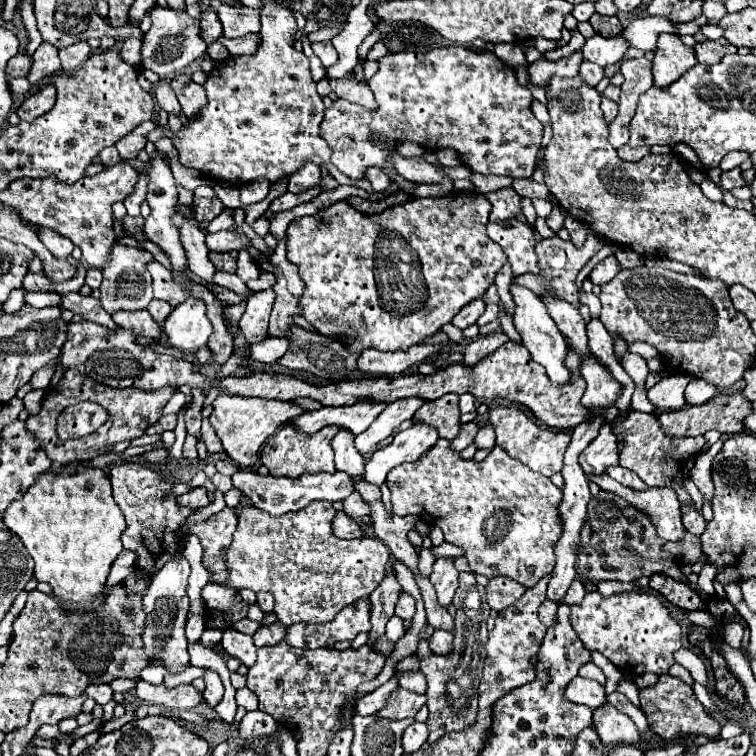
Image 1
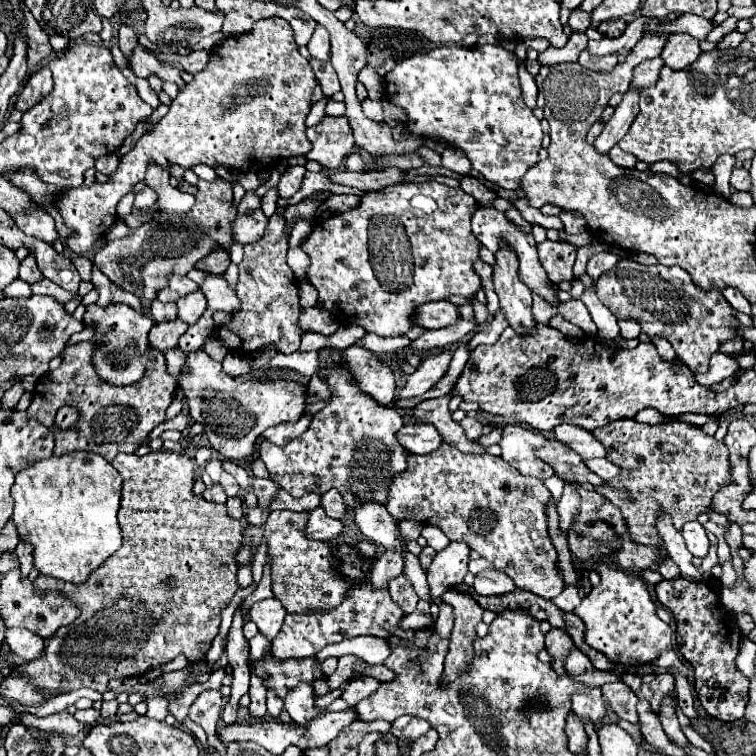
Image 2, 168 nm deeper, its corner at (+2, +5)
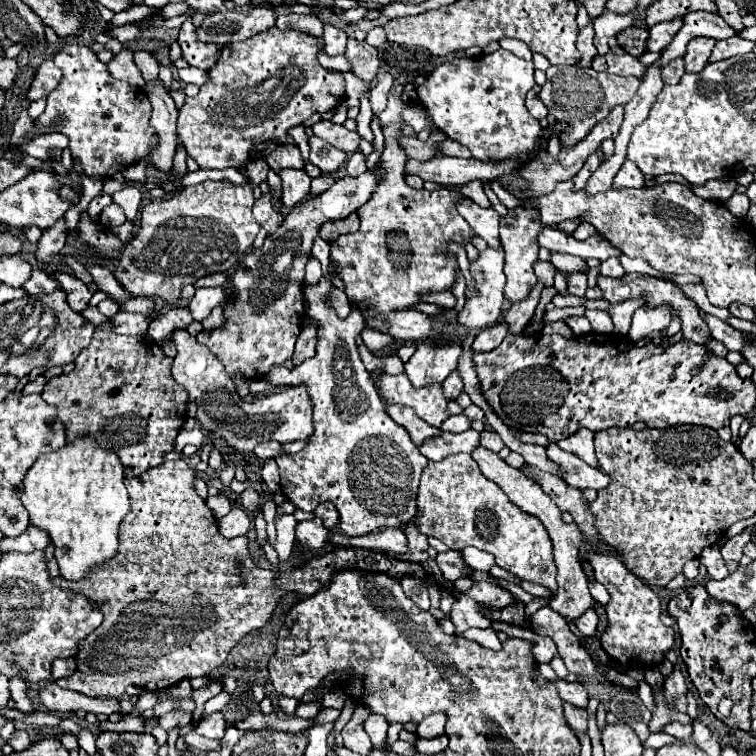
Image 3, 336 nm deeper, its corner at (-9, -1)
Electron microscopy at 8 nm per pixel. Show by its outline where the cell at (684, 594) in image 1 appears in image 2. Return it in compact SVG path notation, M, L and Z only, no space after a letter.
M684 578L662 580L656 586L656 596L658 596L658 602L674 614L678 652L692 666L694 688L698 692L702 708L712 718L718 718L722 722L740 720L744 716L744 708L746 708L746 702L748 702L748 678L736 668L736 656L740 652L740 640L742 640L742 632L736 624L736 616L734 616L734 624L730 624L730 616L728 616L726 608L720 604L718 596L704 582L694 582L694 580L684 580Z

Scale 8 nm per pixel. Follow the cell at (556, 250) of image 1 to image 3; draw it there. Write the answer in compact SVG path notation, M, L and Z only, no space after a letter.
M563 272L569 284L569 294L583 296L587 290L587 276L583 272Z

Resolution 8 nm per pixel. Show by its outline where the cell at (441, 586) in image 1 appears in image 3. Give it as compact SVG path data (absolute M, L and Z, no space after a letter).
M465 548L465 550L461 550L461 554L463 554L463 560L465 560L465 564L471 568L471 570L489 570L493 564L495 564L495 558L489 554L489 552L485 552L485 550L479 550L479 548Z

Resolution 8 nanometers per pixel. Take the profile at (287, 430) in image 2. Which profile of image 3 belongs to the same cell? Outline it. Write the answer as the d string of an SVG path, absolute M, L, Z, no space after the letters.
M275 440L257 444L253 452L255 452L259 458L263 458L263 460L267 460L267 458L275 458L275 456L283 454L283 450L281 450L281 442L275 442Z

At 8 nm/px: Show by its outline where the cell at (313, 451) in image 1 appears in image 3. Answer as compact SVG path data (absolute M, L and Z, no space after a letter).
M323 276L319 286L303 290L305 294L305 314L313 318L319 324L319 342L317 352L313 358L305 360L299 366L283 368L273 366L271 374L267 374L267 382L271 386L295 386L303 384L309 390L309 396L313 400L313 424L315 432L309 438L305 450L297 456L281 454L277 456L279 472L281 472L281 492L291 500L297 508L311 512L319 502L333 502L335 508L341 514L341 530L347 536L361 536L367 532L375 532L383 526L399 528L403 522L411 520L417 512L417 486L419 476L429 460L419 454L417 446L409 438L407 430L399 426L393 418L389 418L383 400L377 394L377 386L371 378L371 374L365 370L359 350L357 350L357 336L365 328L365 320L361 318L339 318L331 308L325 306L325 294L331 288L331 278Z

